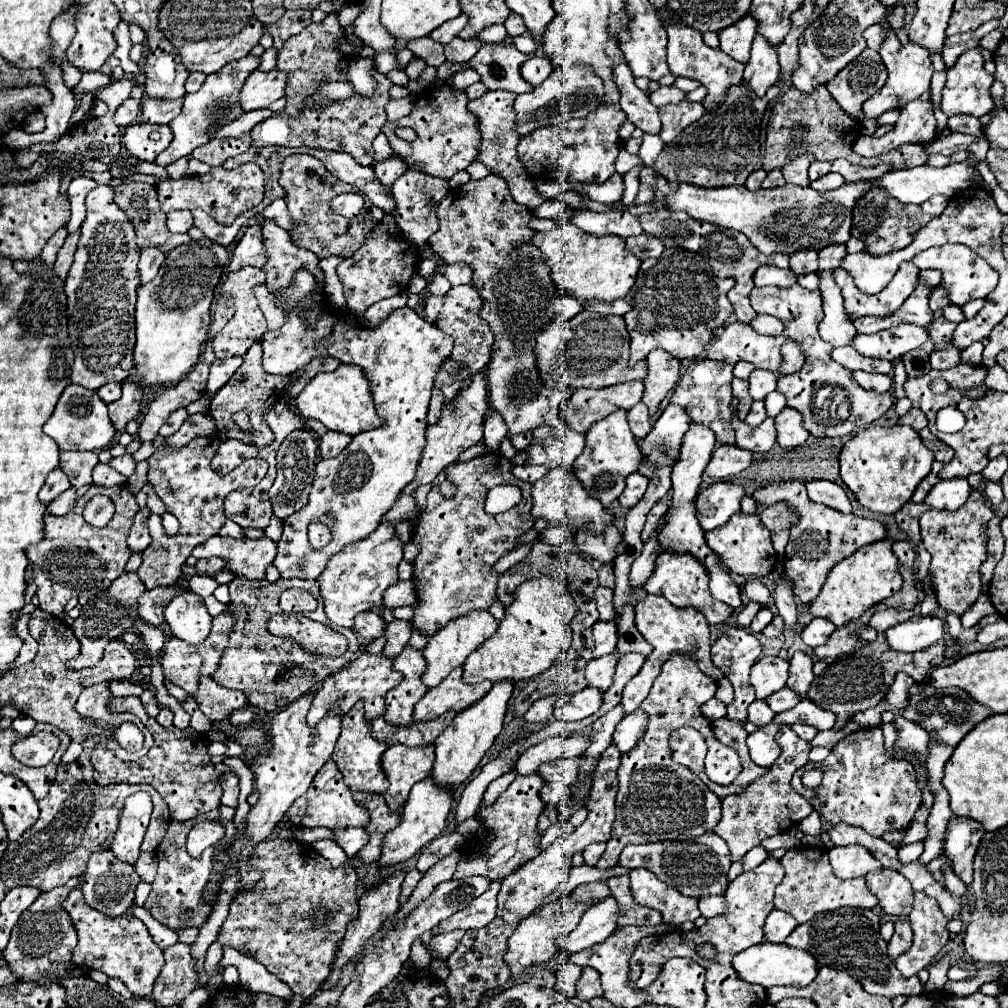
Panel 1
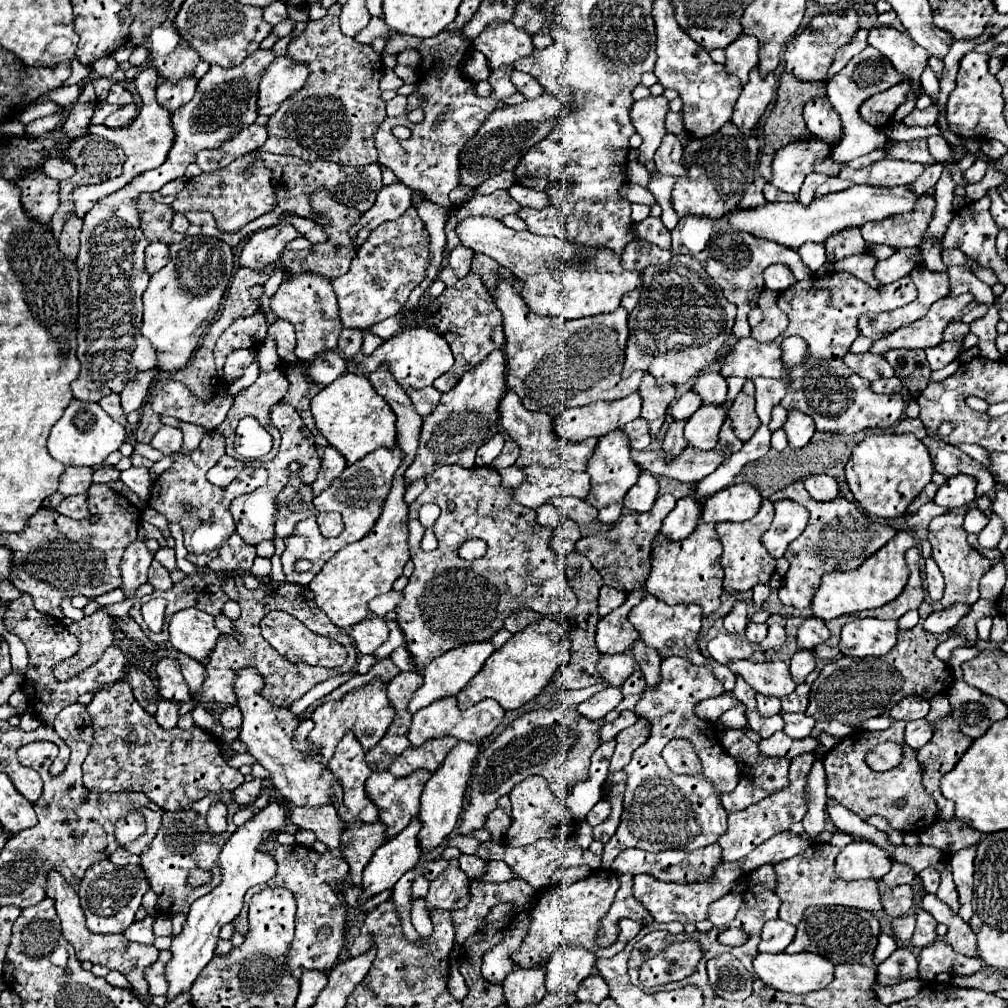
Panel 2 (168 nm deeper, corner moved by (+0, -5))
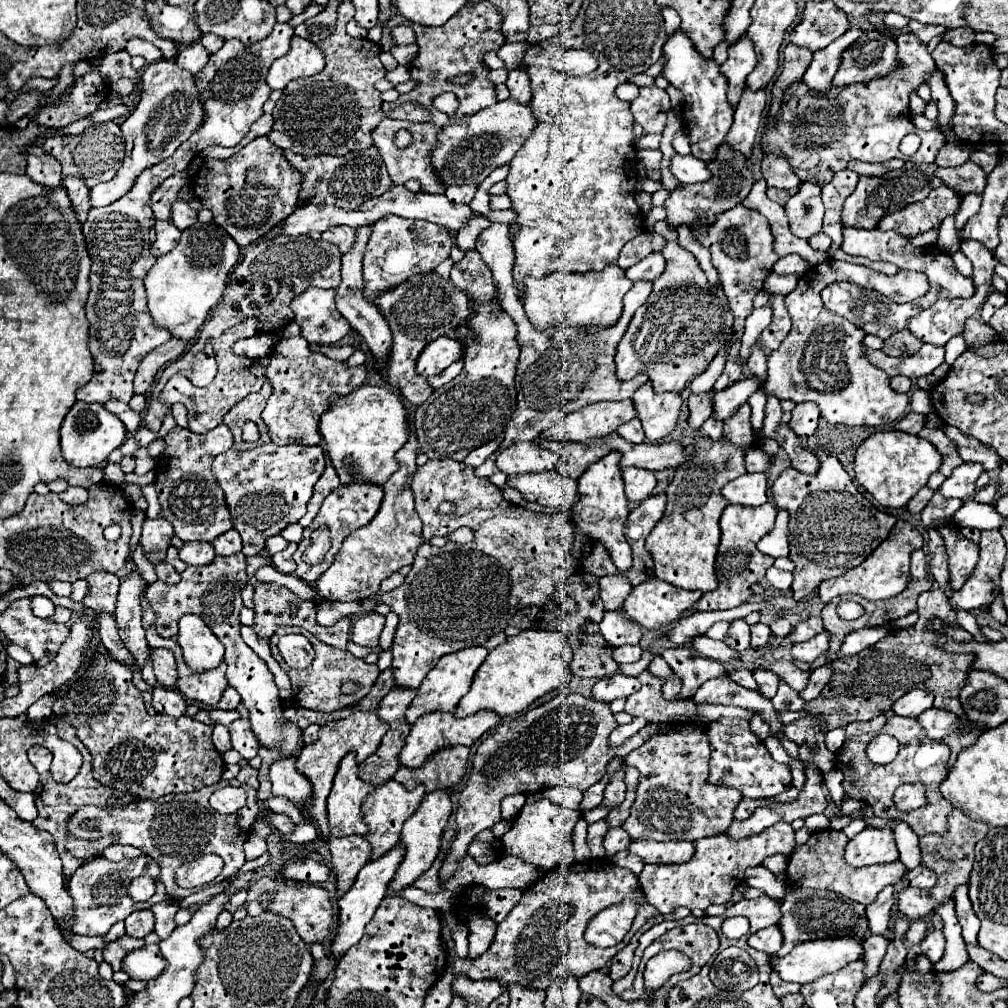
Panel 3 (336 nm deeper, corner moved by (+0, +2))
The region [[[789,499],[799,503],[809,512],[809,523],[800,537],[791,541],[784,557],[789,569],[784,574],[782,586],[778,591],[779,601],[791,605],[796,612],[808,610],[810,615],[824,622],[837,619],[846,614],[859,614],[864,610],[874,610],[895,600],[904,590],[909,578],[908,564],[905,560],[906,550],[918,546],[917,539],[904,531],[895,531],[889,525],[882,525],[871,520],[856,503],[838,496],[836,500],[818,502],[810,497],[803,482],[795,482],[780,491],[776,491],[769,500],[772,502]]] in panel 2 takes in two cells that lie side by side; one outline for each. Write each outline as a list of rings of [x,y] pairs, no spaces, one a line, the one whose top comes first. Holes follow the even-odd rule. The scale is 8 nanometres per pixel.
[[[795,482],[780,491],[776,491],[769,500],[772,502],[789,499],[799,503],[809,512],[809,523],[800,537],[791,541],[784,557],[789,569],[784,574],[782,586],[778,591],[779,601],[791,605],[796,612],[808,610],[809,605],[825,573],[831,571],[853,571],[864,564],[874,553],[879,552],[888,541],[896,536],[897,531],[889,525],[882,525],[871,520],[856,503],[838,496],[836,500],[818,502],[810,497],[803,482]]]
[[[906,530],[899,531],[884,548],[874,553],[864,564],[853,571],[825,573],[809,605],[809,613],[824,622],[846,614],[859,614],[874,610],[895,600],[904,590],[909,578],[906,550],[918,546],[917,539]]]

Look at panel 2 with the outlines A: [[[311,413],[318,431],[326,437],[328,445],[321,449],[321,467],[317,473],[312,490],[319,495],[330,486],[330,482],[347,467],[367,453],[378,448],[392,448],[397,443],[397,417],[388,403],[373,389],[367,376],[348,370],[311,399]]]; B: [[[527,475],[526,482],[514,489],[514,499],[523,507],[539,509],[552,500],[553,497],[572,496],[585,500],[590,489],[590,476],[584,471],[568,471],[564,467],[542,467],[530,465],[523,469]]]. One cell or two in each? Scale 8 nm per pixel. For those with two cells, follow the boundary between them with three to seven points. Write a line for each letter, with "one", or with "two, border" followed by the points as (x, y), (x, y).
A: two, border (328, 444), (338, 453), (347, 463)
B: one

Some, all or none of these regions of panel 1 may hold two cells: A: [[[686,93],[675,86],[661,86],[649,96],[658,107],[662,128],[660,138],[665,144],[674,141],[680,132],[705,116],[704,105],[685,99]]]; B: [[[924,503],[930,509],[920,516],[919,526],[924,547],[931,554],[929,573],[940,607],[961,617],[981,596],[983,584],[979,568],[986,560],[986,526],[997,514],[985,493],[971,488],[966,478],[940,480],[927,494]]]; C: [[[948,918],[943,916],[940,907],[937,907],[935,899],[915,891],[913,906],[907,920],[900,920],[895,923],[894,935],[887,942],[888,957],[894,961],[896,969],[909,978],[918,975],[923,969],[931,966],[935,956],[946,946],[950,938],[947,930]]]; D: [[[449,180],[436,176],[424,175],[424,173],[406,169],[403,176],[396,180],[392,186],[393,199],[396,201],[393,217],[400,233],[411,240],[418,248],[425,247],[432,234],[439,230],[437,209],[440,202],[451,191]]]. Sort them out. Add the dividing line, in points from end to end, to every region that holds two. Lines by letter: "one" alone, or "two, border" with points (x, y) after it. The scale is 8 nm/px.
A: two, border (685, 99), (675, 103), (668, 103), (658, 109)
B: two, border (973, 489), (966, 501), (955, 509), (930, 508)
C: two, border (908, 920), (912, 933), (911, 945), (895, 961)
D: one

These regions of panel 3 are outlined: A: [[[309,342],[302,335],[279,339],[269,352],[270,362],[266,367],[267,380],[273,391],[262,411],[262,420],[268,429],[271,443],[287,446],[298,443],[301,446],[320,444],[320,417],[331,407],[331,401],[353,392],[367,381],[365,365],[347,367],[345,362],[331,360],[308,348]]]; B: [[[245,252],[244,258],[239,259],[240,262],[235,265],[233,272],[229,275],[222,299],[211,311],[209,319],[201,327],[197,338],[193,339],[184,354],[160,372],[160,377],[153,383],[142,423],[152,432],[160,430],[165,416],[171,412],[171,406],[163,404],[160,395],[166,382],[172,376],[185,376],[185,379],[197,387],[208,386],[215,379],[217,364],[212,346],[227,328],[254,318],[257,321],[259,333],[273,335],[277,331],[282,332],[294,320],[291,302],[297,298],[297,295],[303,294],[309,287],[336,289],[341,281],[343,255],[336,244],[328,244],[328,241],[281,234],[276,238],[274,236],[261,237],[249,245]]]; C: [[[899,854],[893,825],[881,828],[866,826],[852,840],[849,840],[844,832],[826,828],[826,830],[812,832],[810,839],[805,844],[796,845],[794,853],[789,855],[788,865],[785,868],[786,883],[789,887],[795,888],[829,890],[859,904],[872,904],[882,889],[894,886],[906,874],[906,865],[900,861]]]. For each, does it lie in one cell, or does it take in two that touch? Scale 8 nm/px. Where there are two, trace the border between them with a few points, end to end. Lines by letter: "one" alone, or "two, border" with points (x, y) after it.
A: one
B: one
C: two, border (849, 840), (844, 848), (844, 859), (849, 865), (854, 867), (888, 863), (899, 859)

